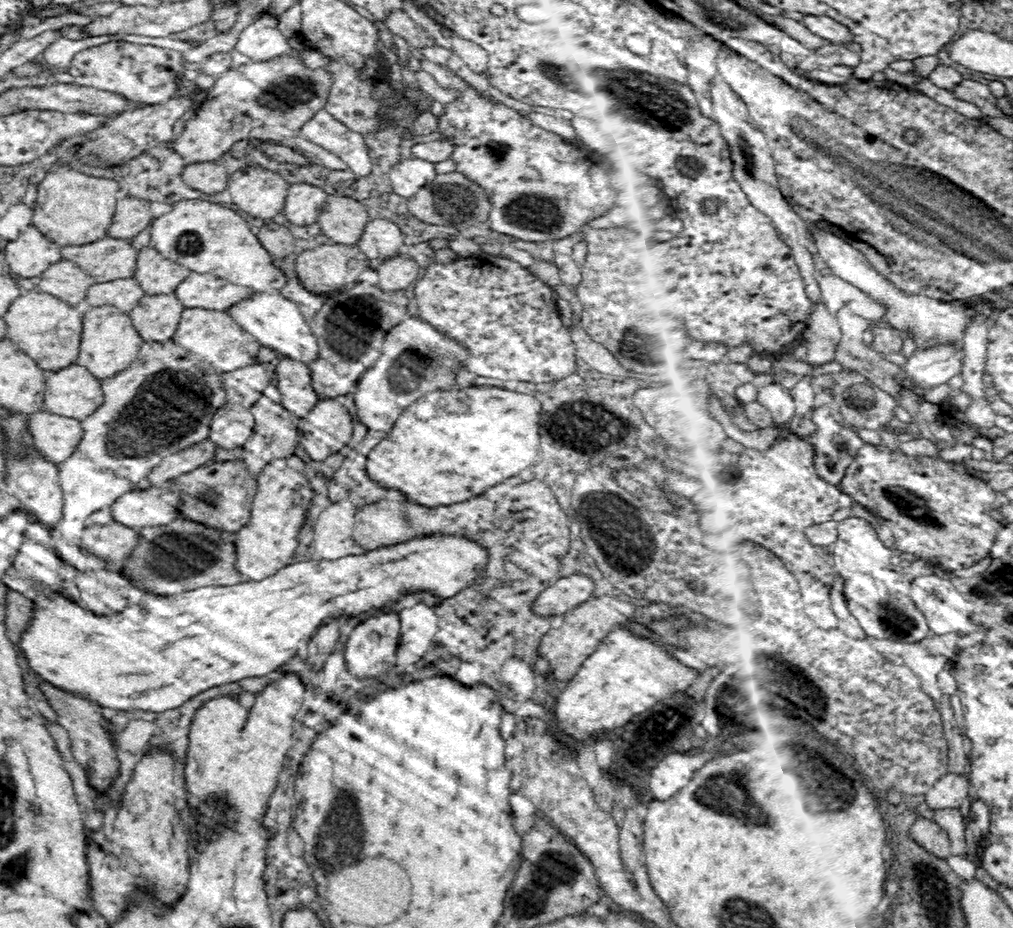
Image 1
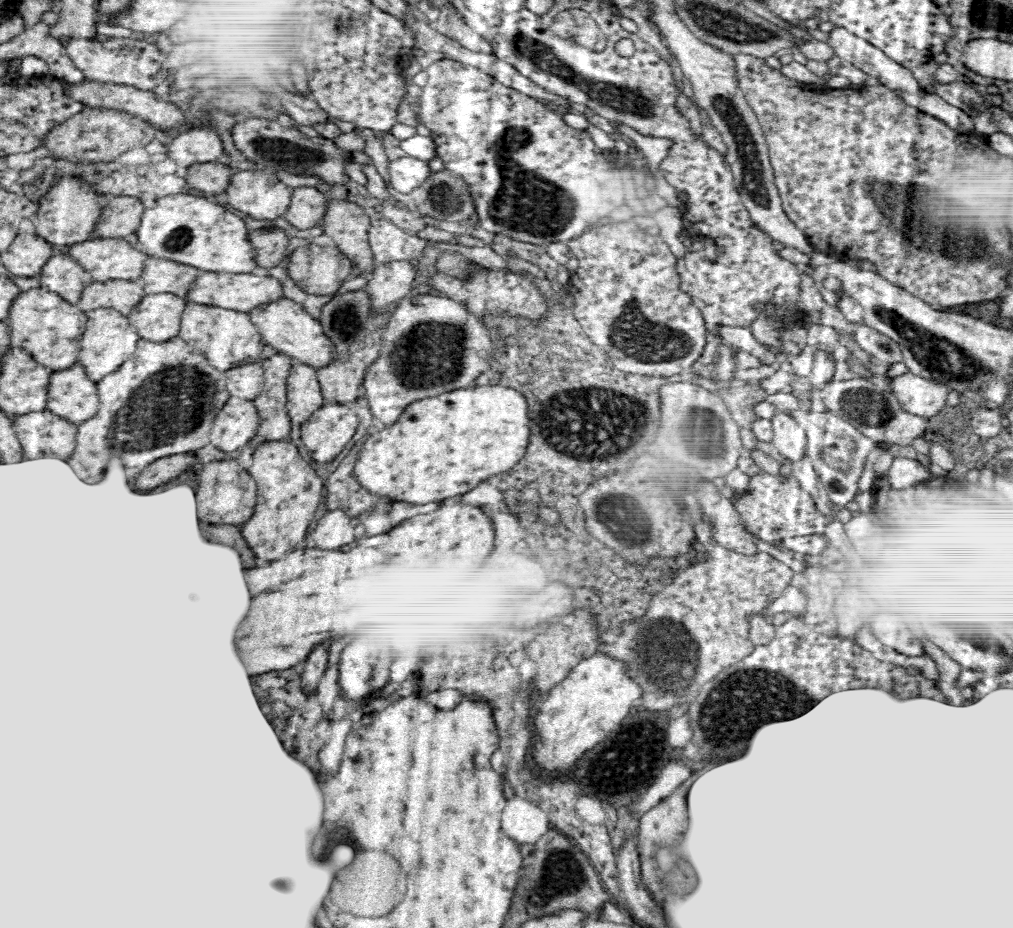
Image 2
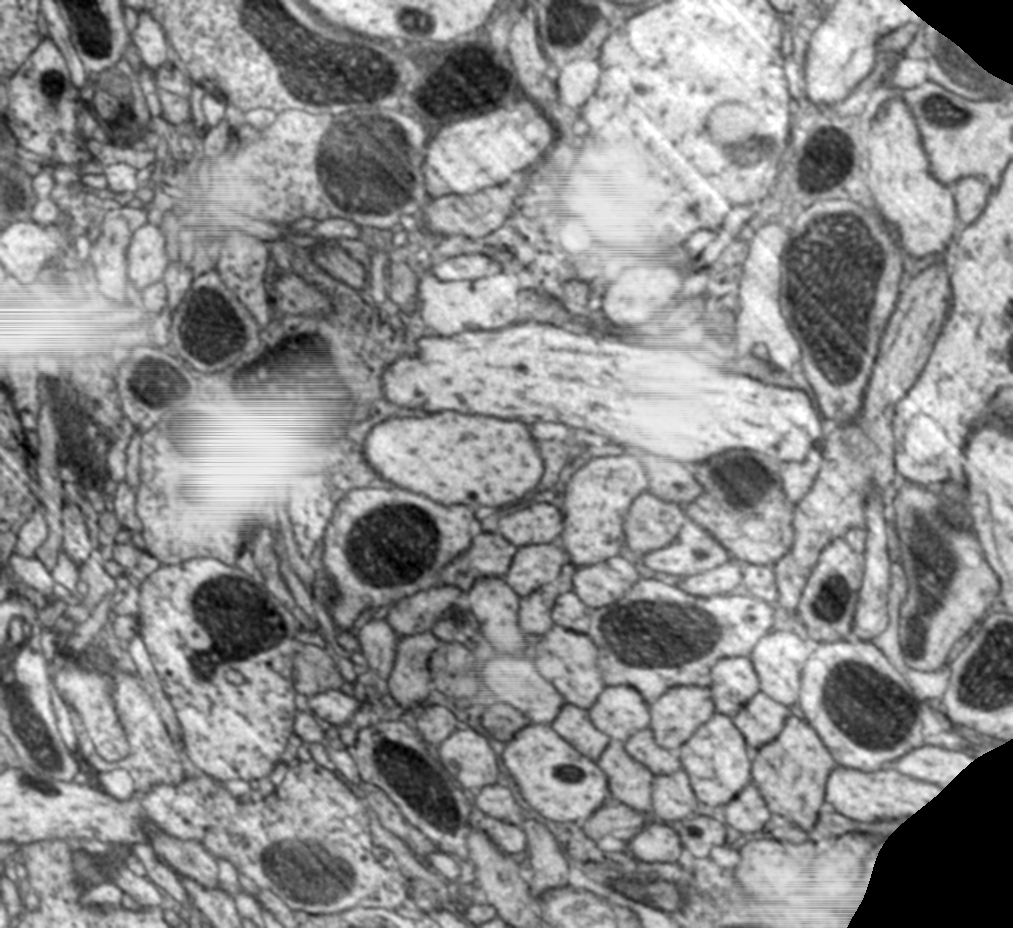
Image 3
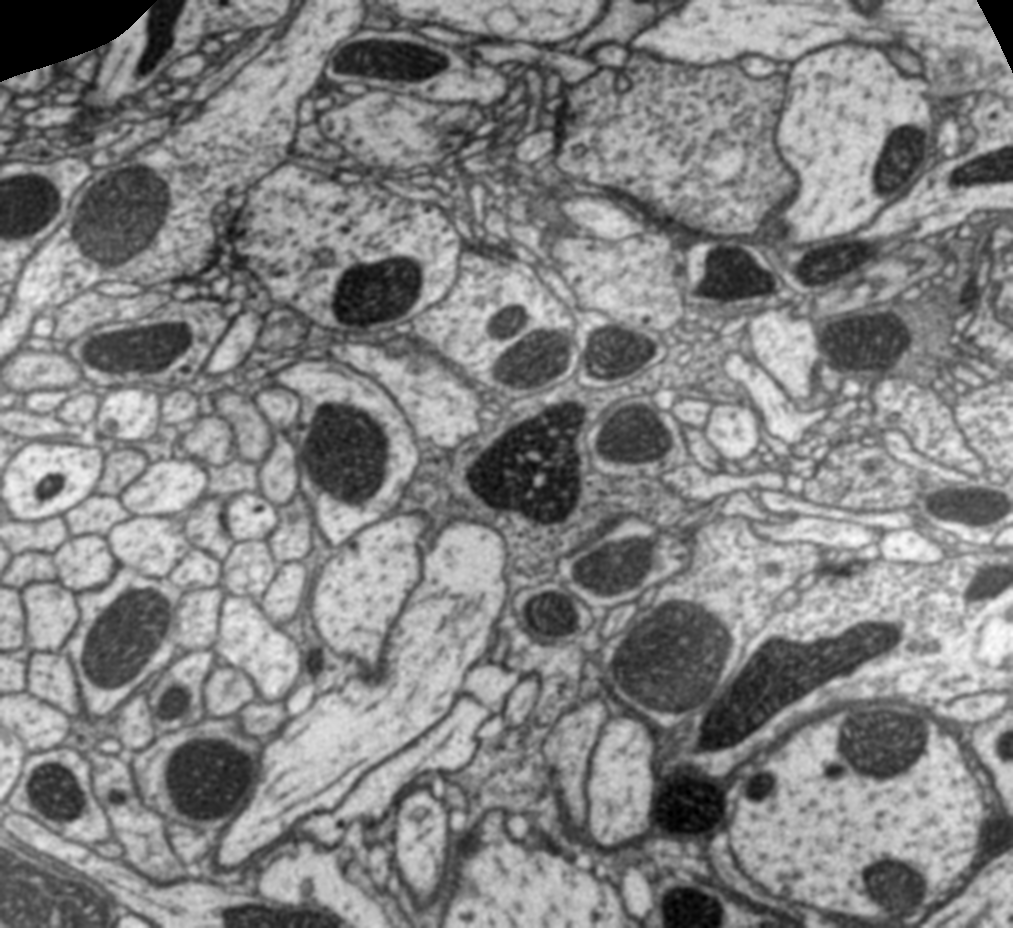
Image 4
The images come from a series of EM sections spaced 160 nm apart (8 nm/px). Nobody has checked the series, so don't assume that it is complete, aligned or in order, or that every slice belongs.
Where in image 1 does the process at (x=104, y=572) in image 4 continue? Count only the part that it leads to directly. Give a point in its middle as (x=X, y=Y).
(x=156, y=316)

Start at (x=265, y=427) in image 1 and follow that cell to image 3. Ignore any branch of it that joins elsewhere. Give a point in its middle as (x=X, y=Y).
(x=534, y=615)

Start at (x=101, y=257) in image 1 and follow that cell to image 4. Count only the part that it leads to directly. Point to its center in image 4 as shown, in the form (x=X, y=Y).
(x=48, y=535)

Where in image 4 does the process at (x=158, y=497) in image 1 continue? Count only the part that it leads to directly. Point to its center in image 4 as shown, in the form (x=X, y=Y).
(x=176, y=702)

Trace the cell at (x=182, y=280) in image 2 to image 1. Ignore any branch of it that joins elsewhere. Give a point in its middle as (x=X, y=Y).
(x=157, y=275)

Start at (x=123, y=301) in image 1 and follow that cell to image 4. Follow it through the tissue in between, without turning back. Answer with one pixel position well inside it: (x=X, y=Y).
(x=24, y=569)

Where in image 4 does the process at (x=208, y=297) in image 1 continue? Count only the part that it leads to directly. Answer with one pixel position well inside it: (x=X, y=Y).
(x=168, y=487)

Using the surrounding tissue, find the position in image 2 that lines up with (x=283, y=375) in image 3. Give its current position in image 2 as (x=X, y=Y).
(x=623, y=438)

